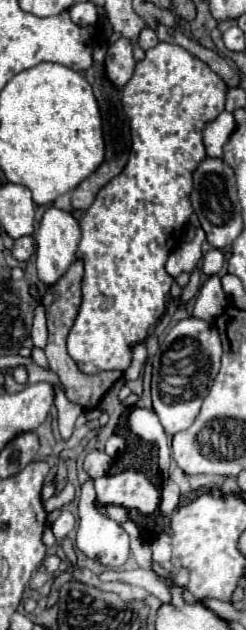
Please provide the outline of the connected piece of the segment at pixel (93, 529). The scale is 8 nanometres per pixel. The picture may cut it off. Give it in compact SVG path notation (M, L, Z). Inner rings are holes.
M86 482L82 486L80 502L78 502L78 514L80 514L80 524L78 524L78 536L76 536L76 546L90 558L100 560L106 568L120 568L130 556L130 536L122 528L120 522L104 516L98 512L96 498L94 498L94 482Z

